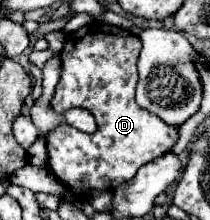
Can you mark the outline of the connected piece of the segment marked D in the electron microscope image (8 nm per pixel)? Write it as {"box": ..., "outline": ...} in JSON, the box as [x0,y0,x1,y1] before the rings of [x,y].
{"box":[47,21,179,201],"outline":[[[99,21],[71,33],[63,45],[59,55],[63,71],[51,107],[59,115],[71,107],[83,107],[97,119],[97,131],[91,135],[67,123],[47,133],[47,169],[77,201],[85,201],[85,195],[93,191],[115,191],[121,183],[131,181],[141,165],[169,153],[179,139],[179,125],[167,125],[135,103],[139,51],[137,35]]]}

